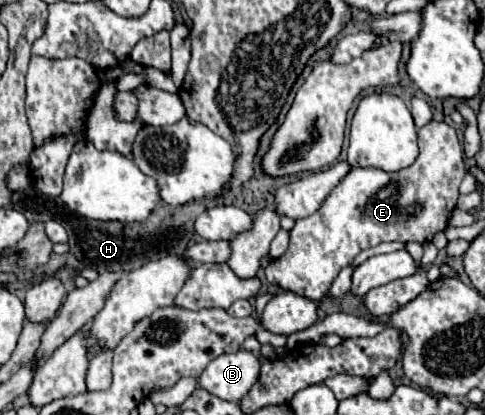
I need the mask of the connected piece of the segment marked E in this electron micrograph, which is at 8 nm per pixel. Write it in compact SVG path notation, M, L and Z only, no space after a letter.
M437 120L427 122L417 130L417 142L419 142L419 156L413 162L413 166L407 166L405 170L387 174L385 170L377 170L373 166L353 168L313 216L295 222L287 252L281 258L271 260L269 266L265 268L267 280L283 290L291 290L305 298L319 300L329 292L329 286L333 284L339 270L351 264L361 250L393 240L399 240L403 244L407 242L427 244L437 232L445 230L449 212L455 208L459 198L459 184L467 174L467 168L463 164L463 148L457 140L455 128Z

